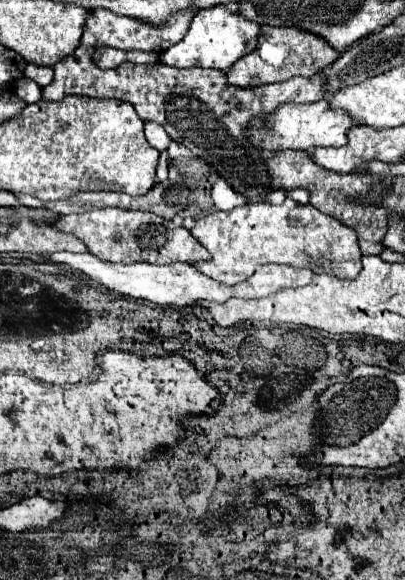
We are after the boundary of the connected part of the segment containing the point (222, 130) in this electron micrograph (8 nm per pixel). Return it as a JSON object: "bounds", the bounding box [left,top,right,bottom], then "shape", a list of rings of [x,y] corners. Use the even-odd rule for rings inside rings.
{"bounds":[43,47,325,203],"shape":[[[79,47],[53,69],[55,77],[51,85],[43,89],[43,99],[61,101],[67,95],[87,95],[131,103],[143,121],[155,121],[163,125],[171,139],[183,143],[193,155],[213,165],[215,171],[227,179],[227,183],[239,195],[245,197],[247,203],[267,201],[267,195],[271,193],[271,179],[261,149],[255,149],[249,139],[249,123],[257,117],[267,117],[279,105],[313,103],[325,97],[325,73],[319,73],[311,79],[293,77],[283,83],[239,89],[227,83],[225,73],[219,69],[177,69],[161,63],[123,63],[117,69],[101,71],[97,65],[93,65],[93,61],[89,61],[89,53]]]}

